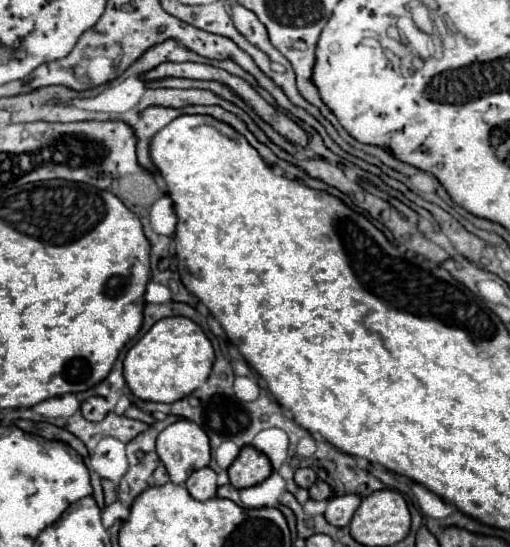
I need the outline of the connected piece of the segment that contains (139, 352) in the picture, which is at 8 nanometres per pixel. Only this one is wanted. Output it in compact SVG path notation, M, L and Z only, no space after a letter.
M188 317L158 321L124 357L124 379L132 395L144 401L174 403L200 387L210 375L214 349L204 331Z

